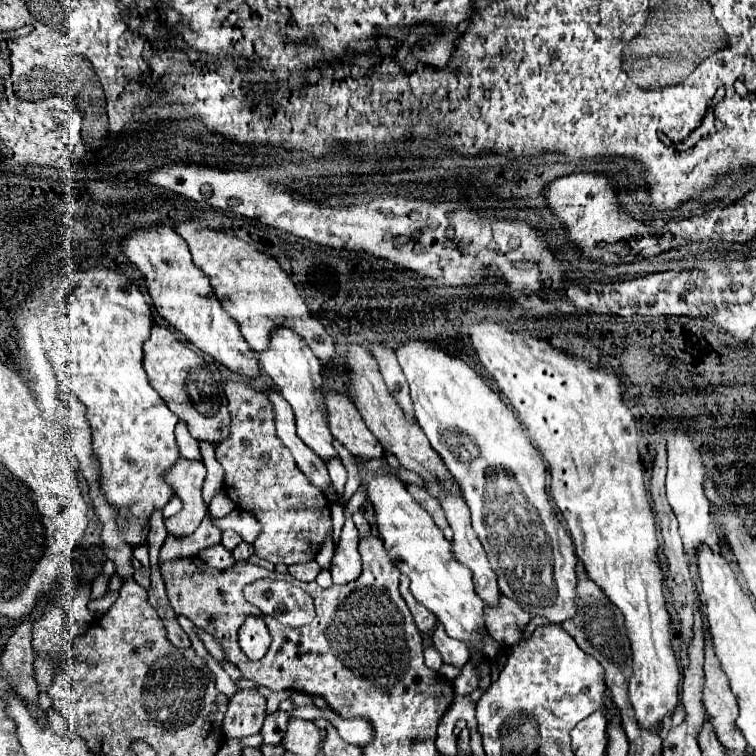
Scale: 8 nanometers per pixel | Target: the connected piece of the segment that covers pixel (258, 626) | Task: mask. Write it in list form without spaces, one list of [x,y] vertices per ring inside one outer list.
[[[259,617],[245,619],[245,623],[239,629],[239,645],[243,653],[251,661],[259,661],[267,653],[269,643],[271,643],[271,635],[265,627],[265,621]]]

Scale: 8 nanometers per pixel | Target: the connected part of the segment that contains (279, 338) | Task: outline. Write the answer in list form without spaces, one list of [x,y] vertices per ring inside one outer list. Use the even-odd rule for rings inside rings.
[[[275,327],[271,331],[271,341],[265,351],[259,353],[259,363],[265,371],[265,375],[271,377],[275,389],[285,397],[285,401],[291,405],[297,421],[297,435],[321,457],[331,459],[337,457],[337,451],[333,449],[331,431],[327,427],[327,411],[323,405],[323,379],[321,371],[323,365],[317,363],[315,353],[311,347],[301,339],[301,335],[291,327]]]

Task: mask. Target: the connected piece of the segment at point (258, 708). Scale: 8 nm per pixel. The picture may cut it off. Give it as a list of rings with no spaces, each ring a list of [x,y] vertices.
[[[257,687],[243,689],[229,699],[229,707],[223,719],[223,735],[227,739],[241,739],[261,731],[265,721],[267,699],[257,691]]]

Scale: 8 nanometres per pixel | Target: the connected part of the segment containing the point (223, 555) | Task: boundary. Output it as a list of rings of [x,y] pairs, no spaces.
[[[221,543],[219,545],[213,545],[213,547],[207,547],[207,549],[201,549],[199,551],[199,557],[209,563],[211,567],[217,567],[217,569],[225,569],[225,567],[233,567],[235,559],[231,557],[229,549],[225,549]]]

